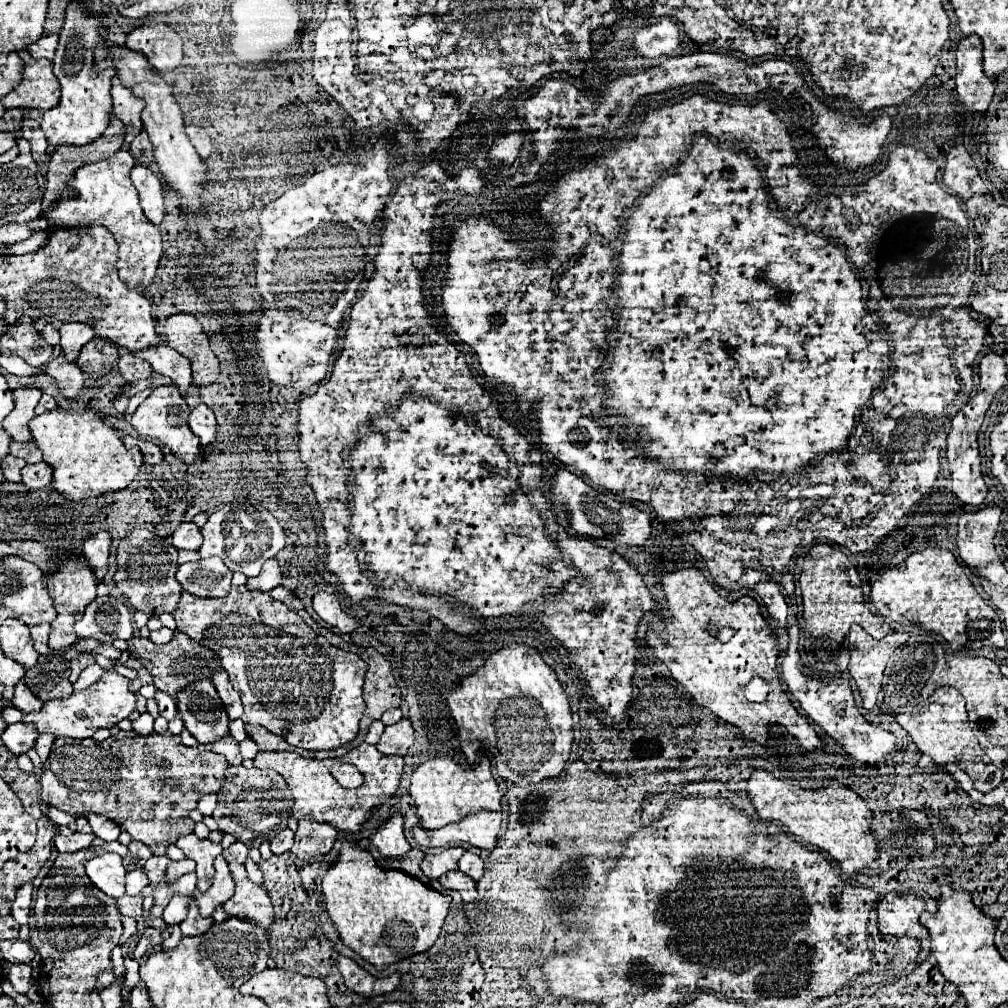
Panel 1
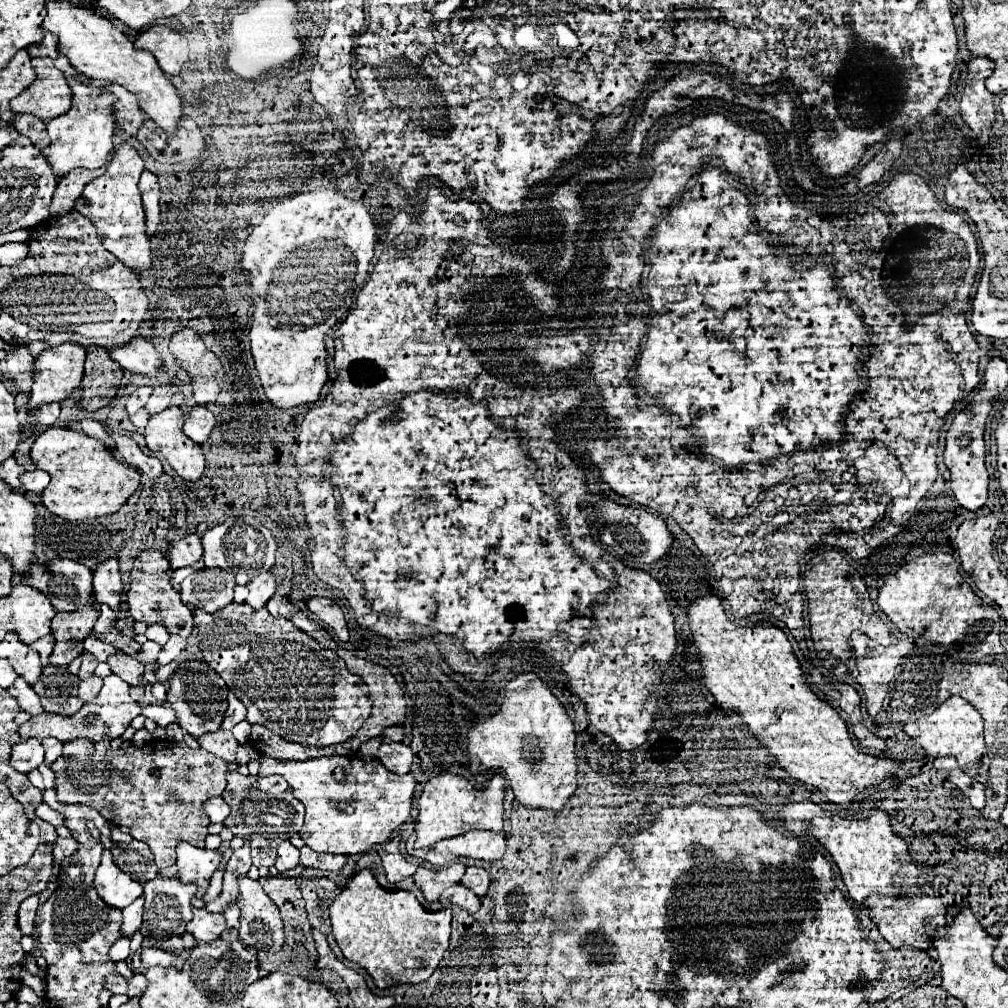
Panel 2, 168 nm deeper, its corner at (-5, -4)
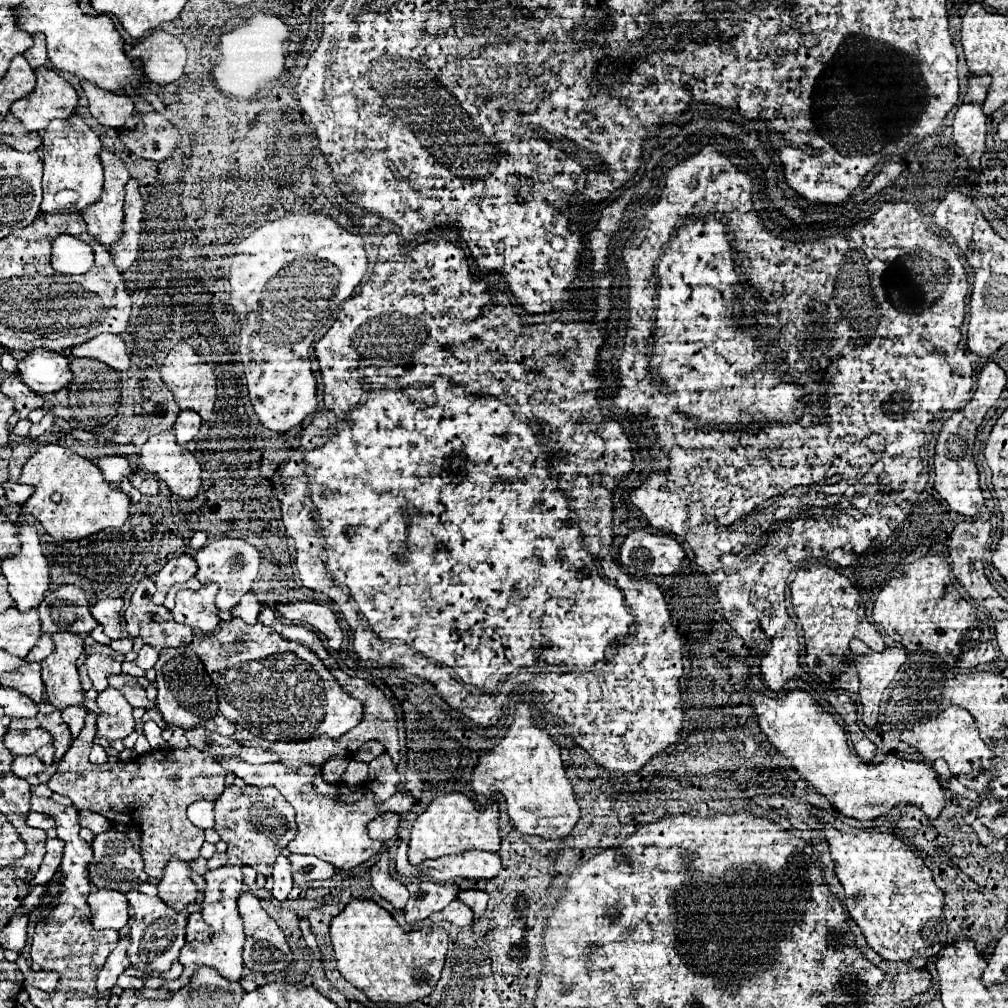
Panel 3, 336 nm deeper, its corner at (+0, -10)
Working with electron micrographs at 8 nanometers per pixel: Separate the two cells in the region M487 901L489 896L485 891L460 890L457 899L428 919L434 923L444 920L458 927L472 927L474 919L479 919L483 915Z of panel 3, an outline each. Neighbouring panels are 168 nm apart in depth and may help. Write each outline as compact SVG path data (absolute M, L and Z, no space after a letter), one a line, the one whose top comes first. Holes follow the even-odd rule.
M460 890L457 899L461 903L466 904L466 907L474 914L474 919L479 919L483 915L486 907L487 901L489 901L489 896L485 891L481 890Z
M455 899L443 908L443 910L431 915L428 919L434 923L444 920L451 922L452 925L458 927L472 927L474 914L468 907L466 907L466 904L463 904L458 899Z

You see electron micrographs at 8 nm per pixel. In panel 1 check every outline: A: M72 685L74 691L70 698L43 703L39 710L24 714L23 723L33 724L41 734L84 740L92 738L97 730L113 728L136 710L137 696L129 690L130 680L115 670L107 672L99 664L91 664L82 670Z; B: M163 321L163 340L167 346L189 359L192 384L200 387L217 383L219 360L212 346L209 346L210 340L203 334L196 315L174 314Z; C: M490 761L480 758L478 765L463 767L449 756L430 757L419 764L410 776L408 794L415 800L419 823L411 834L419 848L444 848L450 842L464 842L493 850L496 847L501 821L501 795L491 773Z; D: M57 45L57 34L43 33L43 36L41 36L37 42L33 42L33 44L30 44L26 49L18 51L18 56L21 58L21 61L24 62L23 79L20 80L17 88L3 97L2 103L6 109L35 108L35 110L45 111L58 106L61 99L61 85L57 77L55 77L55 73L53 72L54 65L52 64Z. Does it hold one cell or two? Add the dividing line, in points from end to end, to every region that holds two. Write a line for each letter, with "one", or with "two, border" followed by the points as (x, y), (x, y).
A: two, border (105, 672), (87, 687), (74, 690)
B: one
C: two, border (500, 811), (481, 809), (436, 829), (425, 829), (418, 825)
D: two, border (26, 48), (34, 57), (45, 57), (51, 61)

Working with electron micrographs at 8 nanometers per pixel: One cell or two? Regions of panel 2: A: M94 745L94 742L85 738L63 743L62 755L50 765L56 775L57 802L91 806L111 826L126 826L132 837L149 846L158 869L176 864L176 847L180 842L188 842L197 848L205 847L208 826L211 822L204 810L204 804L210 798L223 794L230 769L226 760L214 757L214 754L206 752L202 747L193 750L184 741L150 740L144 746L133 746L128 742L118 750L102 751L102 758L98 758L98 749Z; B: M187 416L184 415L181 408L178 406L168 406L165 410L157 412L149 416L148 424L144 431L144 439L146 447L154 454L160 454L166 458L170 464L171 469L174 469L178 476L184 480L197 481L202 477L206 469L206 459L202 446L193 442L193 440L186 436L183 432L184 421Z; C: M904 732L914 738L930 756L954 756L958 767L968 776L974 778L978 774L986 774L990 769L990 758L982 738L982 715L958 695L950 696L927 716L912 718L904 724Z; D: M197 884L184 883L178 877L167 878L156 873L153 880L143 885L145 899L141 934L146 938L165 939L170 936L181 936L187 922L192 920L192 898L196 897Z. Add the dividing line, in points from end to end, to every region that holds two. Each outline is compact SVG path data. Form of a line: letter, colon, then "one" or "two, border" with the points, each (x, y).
A: one
B: one
C: one
D: one

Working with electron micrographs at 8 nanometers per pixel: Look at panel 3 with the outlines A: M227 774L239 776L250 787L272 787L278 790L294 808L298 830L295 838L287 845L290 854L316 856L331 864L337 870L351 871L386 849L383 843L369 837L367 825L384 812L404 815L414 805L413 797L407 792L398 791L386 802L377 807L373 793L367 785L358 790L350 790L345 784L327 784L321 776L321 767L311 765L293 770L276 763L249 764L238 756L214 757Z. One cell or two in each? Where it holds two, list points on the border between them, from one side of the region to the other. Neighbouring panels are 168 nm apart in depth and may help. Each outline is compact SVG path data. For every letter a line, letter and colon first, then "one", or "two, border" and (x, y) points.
A: one

